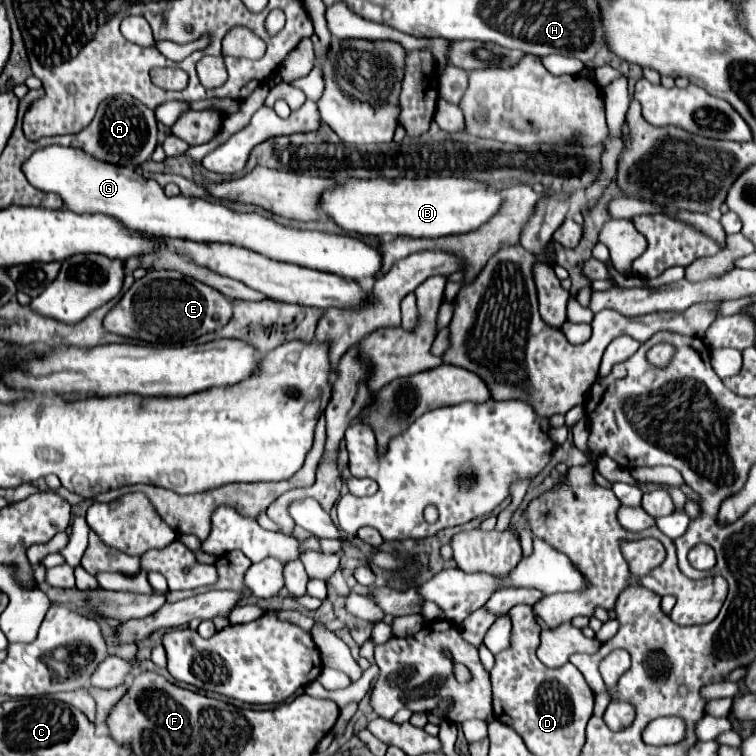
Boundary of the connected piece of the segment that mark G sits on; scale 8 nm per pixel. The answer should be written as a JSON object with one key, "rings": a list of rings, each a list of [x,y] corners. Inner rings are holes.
{"rings":[[[48,146],[38,150],[22,164],[22,172],[34,188],[60,194],[66,208],[86,214],[110,214],[122,220],[128,228],[140,232],[154,232],[160,236],[204,244],[218,242],[250,248],[252,252],[278,262],[334,272],[338,276],[346,276],[348,280],[378,278],[384,264],[382,252],[378,252],[378,248],[372,248],[354,236],[282,226],[258,212],[236,212],[220,202],[210,202],[204,198],[184,194],[166,196],[156,180],[144,178],[130,168],[114,168],[112,164],[90,160],[90,156],[84,156],[84,152],[78,148]]]}

